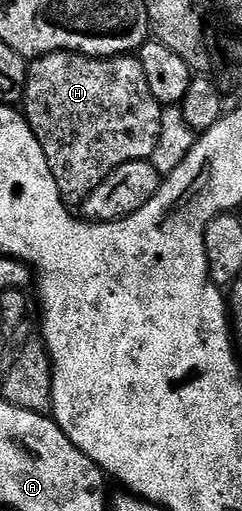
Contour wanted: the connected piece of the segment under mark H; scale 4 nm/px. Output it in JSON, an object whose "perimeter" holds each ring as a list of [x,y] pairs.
{"perimeter":[[[45,53],[28,66],[28,88],[22,98],[22,112],[30,123],[42,151],[50,163],[50,171],[60,188],[60,196],[69,202],[83,202],[110,171],[122,163],[146,161],[154,155],[162,131],[164,109],[150,95],[146,71],[142,71],[139,56],[85,57],[82,53]]]}

